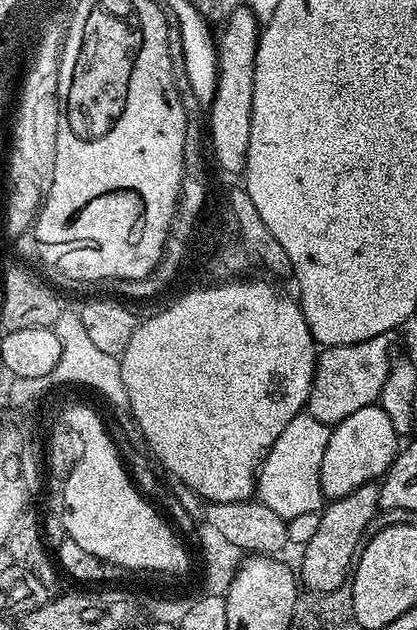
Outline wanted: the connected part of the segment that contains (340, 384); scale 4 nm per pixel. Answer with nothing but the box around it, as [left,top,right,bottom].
[307,334,395,425]

